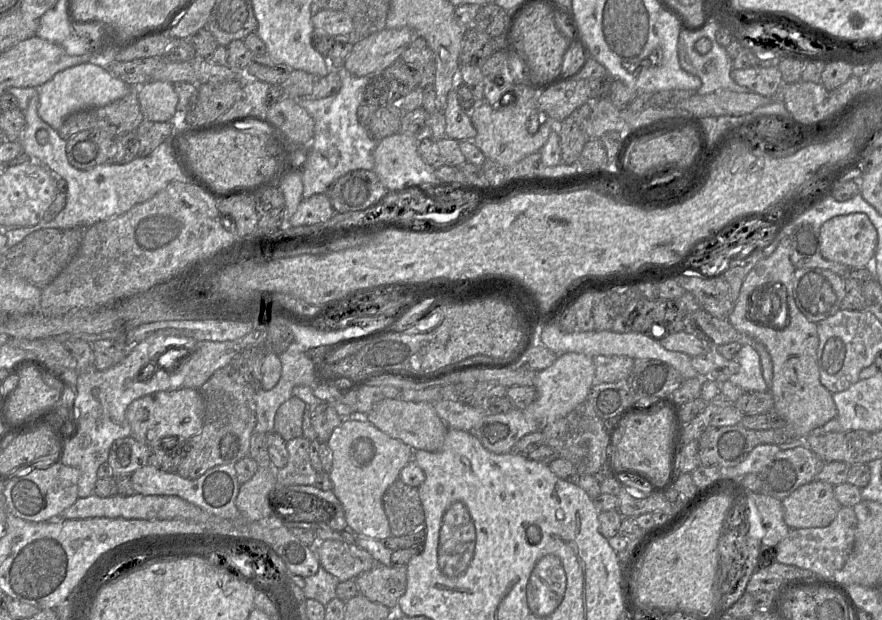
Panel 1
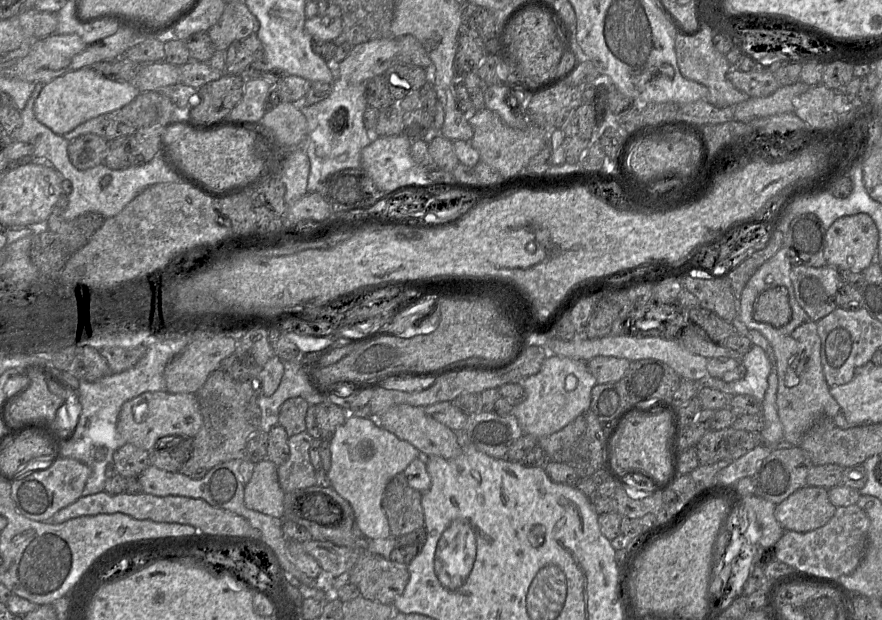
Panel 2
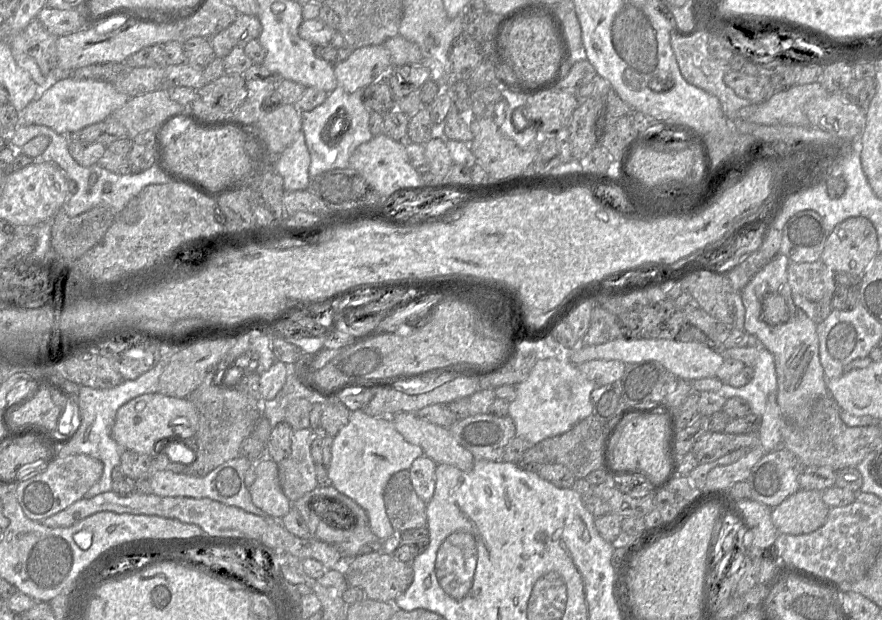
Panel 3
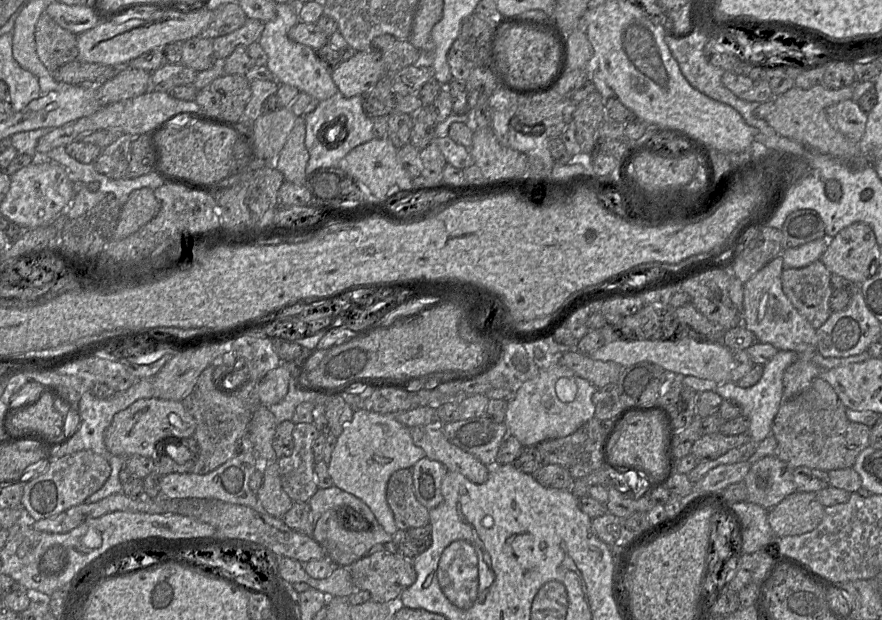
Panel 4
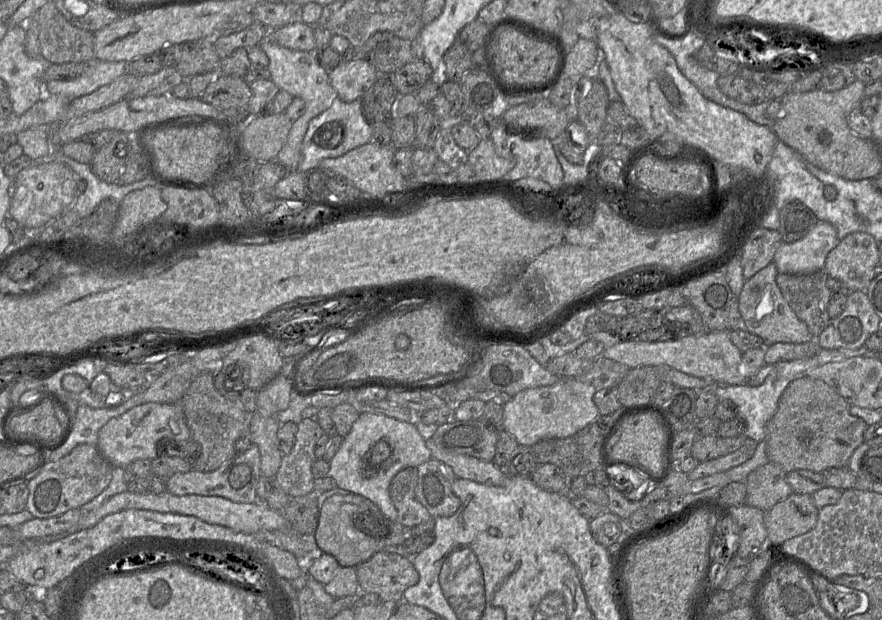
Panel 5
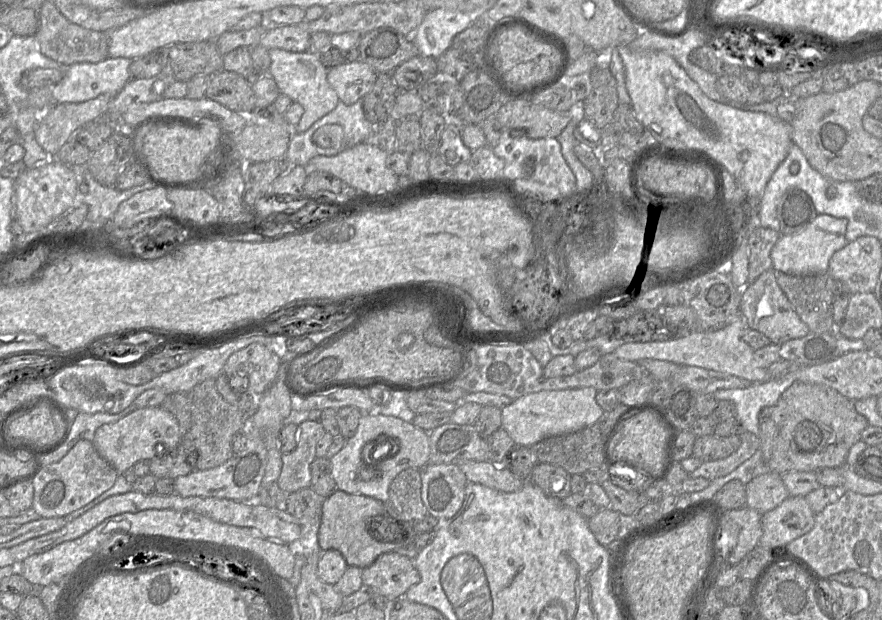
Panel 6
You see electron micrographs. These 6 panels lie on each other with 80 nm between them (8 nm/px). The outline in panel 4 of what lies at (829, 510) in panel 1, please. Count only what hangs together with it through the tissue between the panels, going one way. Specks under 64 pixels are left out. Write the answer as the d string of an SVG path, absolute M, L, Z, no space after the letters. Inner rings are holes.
M794 492L785 497L775 507L768 510L768 522L774 539L798 536L814 530L822 521L825 507L818 501L815 492Z

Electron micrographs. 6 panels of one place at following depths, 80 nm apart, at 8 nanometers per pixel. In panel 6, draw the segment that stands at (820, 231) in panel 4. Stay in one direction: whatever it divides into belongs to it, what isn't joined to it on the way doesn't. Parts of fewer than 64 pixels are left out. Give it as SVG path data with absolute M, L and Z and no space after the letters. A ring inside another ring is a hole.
M787 189L777 205L780 235L804 230L818 215L811 197L802 189Z

